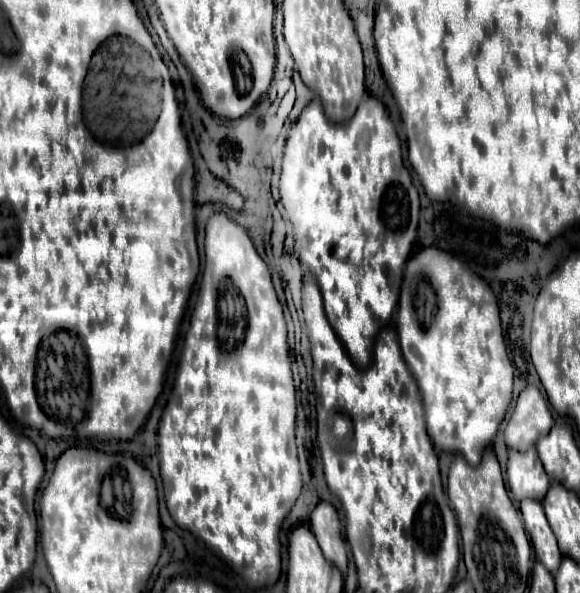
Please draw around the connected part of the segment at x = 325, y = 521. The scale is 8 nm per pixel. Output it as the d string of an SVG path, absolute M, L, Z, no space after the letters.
M319 502L317 508L311 512L309 528L313 530L323 556L341 572L347 572L347 544L341 534L337 510L329 502Z

